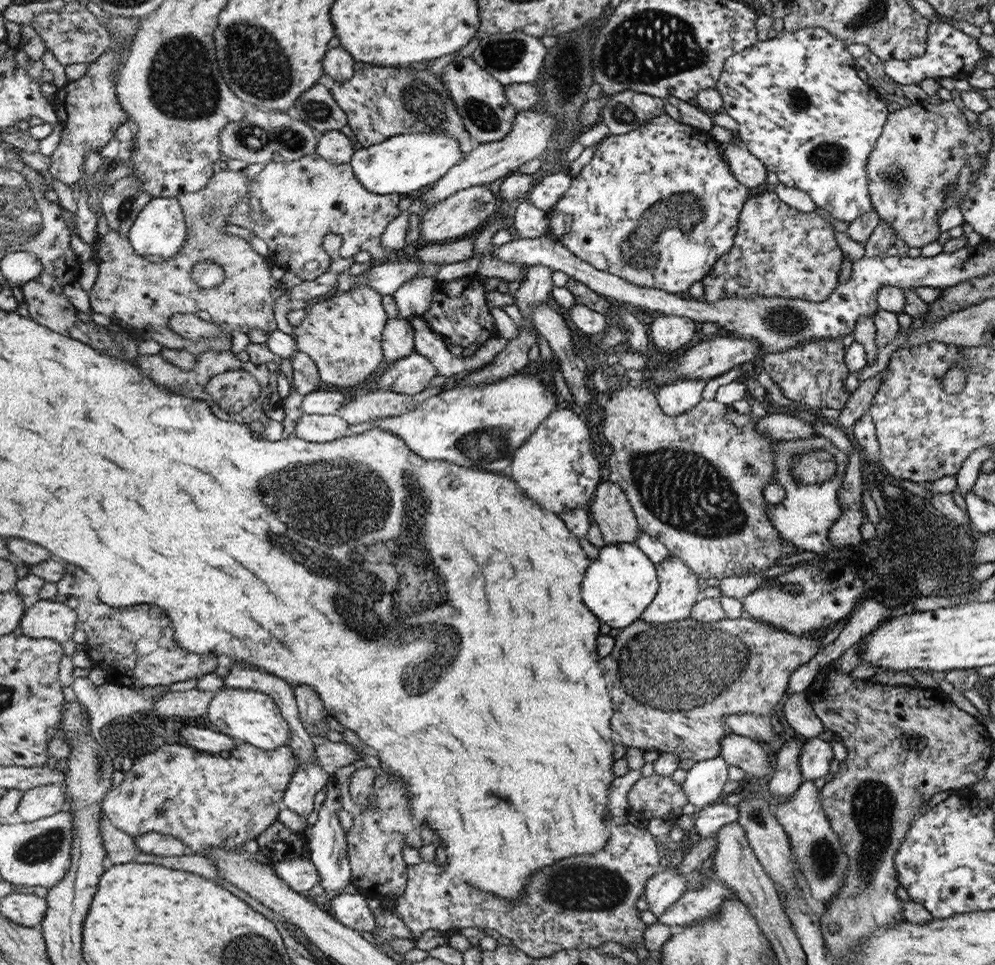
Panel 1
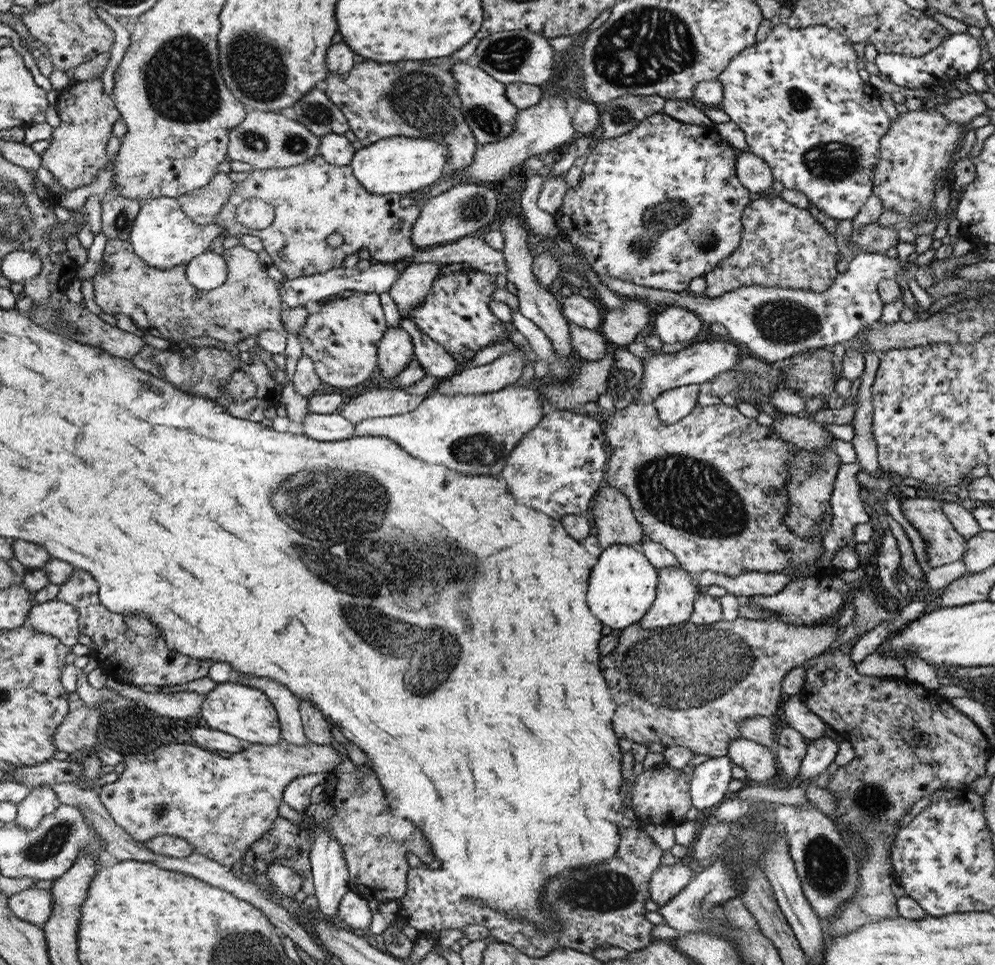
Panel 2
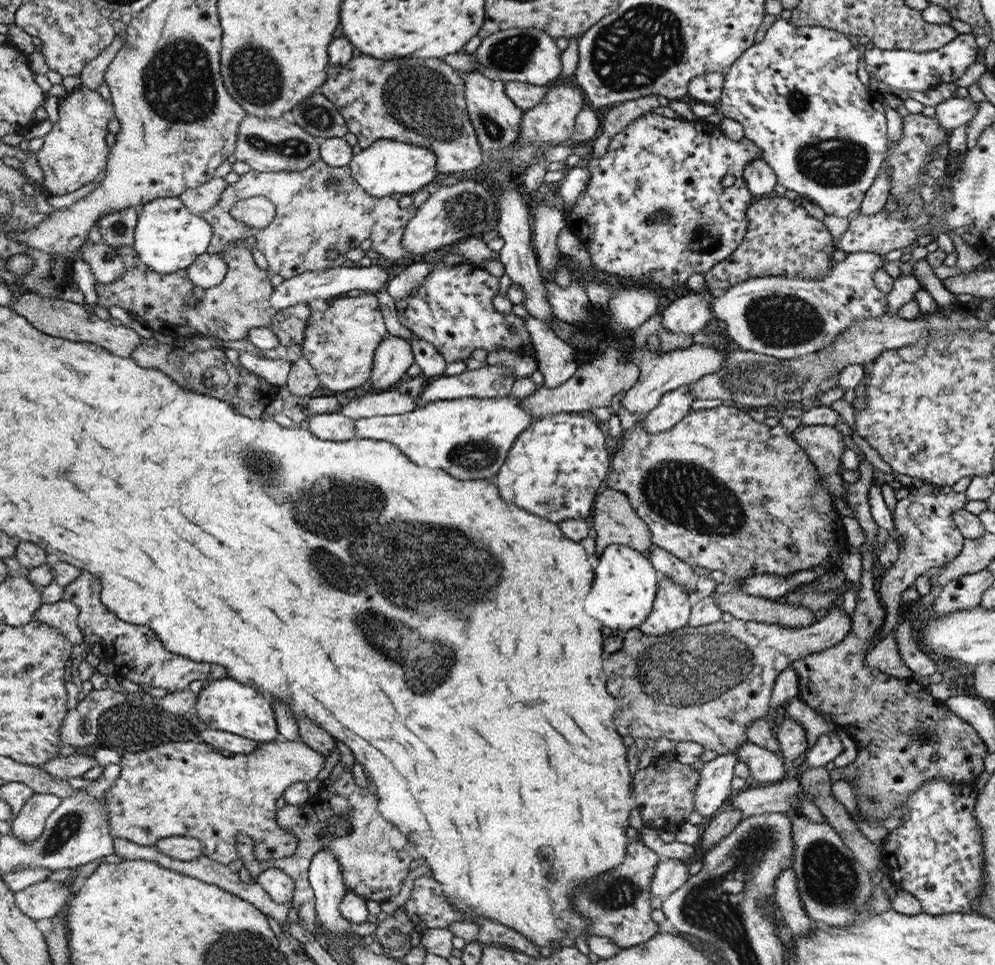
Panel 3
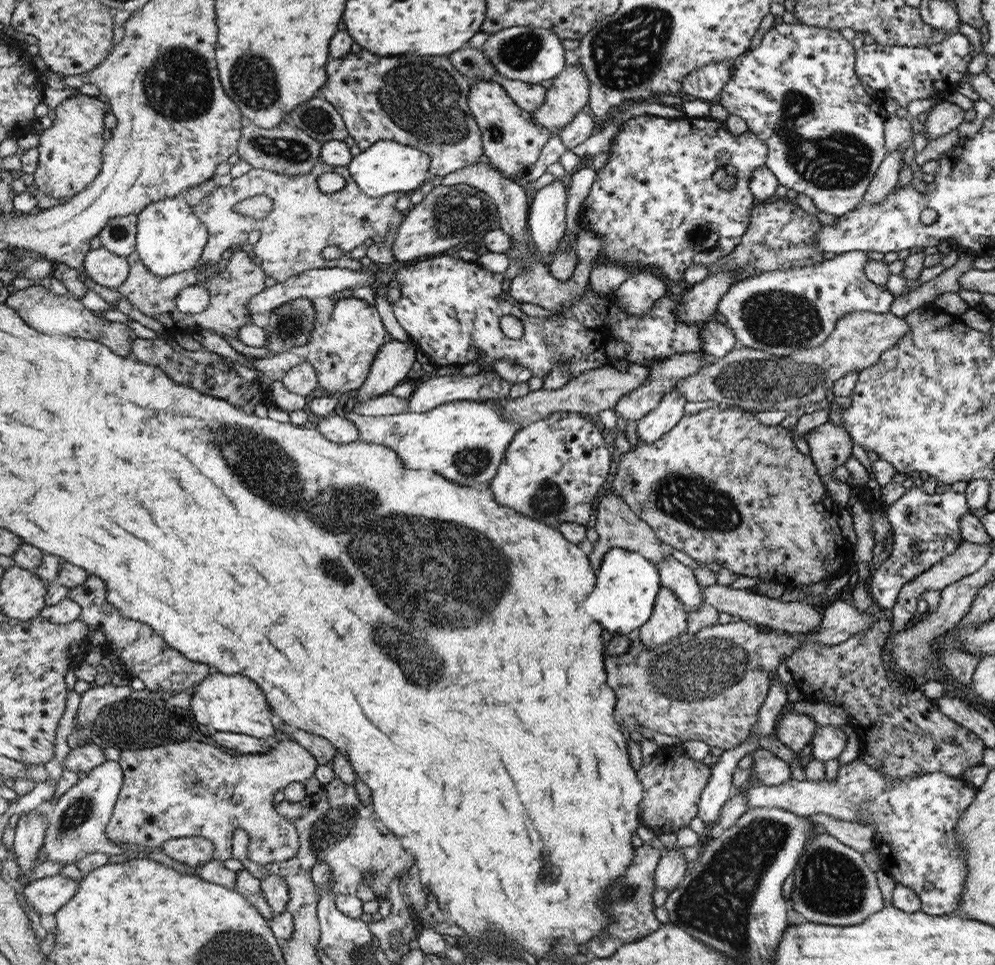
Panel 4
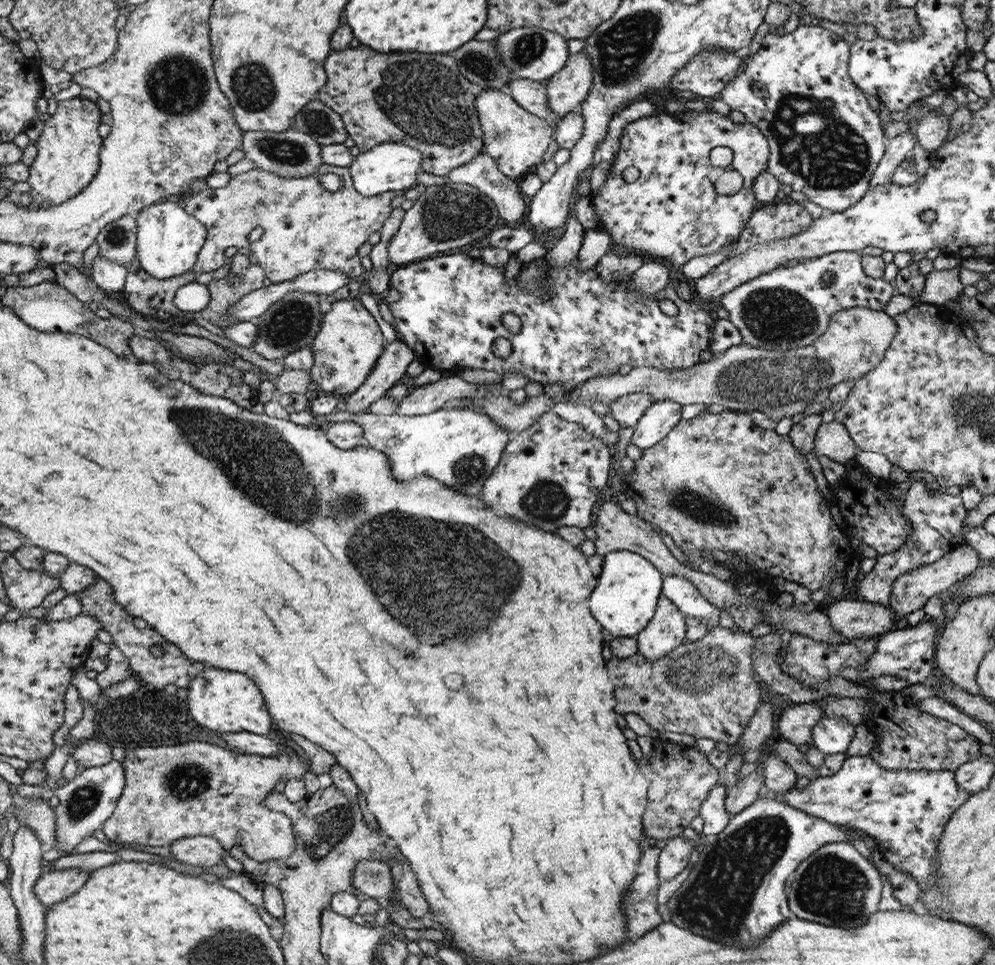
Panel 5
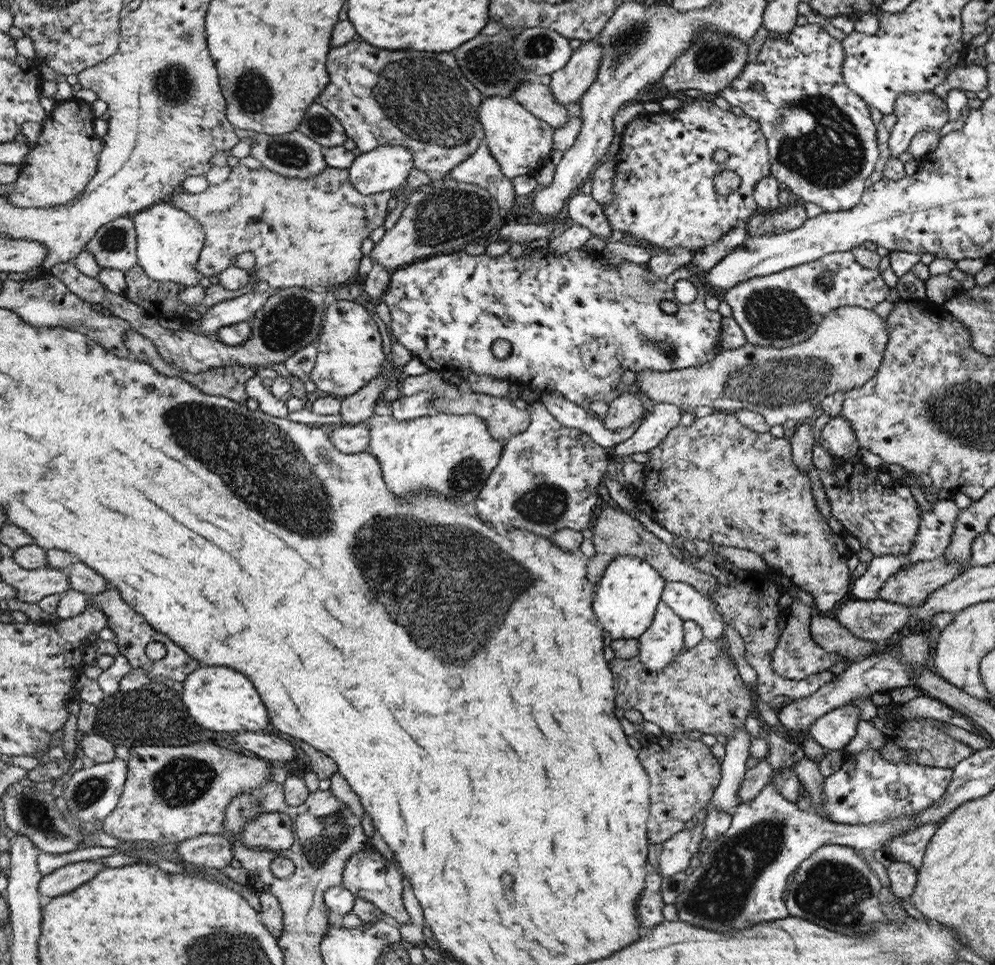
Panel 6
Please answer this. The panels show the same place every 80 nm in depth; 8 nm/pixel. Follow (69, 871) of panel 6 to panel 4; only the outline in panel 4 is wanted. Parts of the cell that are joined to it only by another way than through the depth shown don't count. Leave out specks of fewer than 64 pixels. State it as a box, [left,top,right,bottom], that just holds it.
[21,875,78,915]

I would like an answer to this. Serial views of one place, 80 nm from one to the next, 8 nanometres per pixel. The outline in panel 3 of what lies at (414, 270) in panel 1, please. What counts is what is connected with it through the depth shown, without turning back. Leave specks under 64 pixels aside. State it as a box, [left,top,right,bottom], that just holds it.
[269,265,388,311]

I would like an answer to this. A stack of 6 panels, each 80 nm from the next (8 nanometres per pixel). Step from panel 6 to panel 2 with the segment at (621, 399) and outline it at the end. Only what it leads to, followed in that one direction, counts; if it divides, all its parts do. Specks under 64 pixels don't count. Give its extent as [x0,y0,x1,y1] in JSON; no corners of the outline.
[624,335,747,403]

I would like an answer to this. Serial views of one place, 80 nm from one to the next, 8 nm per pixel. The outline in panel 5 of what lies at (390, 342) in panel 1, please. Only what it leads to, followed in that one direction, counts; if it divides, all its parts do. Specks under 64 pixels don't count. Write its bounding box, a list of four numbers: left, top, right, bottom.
[346,338,415,413]

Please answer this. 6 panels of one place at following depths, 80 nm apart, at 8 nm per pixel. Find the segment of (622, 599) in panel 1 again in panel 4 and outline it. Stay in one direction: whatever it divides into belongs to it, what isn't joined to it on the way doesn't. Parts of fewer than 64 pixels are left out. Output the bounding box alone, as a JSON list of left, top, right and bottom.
[586,547,661,635]

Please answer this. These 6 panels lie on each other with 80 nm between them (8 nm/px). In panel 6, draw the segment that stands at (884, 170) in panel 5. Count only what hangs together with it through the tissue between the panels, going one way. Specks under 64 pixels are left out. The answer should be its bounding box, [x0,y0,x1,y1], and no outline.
[888,91,948,158]

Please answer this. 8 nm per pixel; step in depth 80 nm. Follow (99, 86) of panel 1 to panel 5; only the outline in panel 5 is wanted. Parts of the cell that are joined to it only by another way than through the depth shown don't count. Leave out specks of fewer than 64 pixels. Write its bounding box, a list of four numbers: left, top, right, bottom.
[27,96,103,207]

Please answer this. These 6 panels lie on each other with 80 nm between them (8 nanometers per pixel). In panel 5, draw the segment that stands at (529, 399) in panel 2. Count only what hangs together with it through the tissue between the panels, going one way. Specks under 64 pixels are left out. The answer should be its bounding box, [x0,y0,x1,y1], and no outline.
[289,407,509,496]

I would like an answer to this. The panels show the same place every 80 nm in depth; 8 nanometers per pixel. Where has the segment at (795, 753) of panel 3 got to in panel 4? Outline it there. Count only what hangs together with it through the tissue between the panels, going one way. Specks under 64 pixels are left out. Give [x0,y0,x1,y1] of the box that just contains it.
[774,708,817,752]

